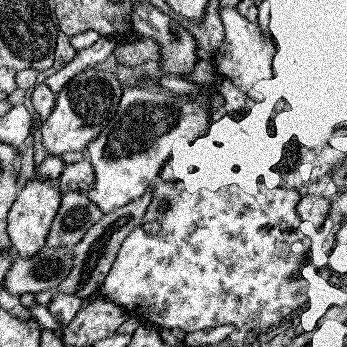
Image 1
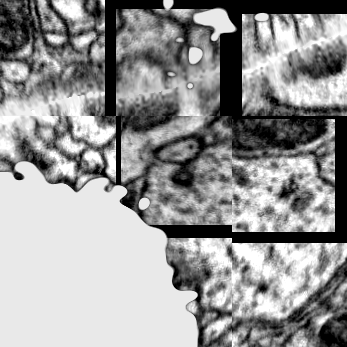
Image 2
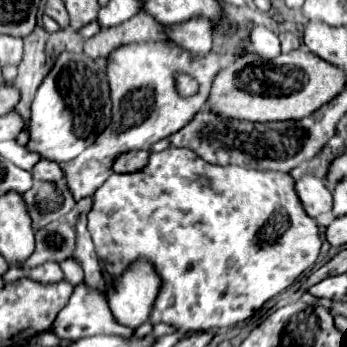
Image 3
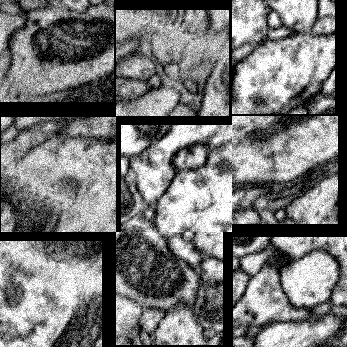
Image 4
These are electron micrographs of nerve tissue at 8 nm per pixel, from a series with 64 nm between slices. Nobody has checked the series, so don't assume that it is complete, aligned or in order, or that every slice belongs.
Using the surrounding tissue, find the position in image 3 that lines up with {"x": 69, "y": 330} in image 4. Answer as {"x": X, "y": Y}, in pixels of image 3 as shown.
{"x": 264, "y": 222}

